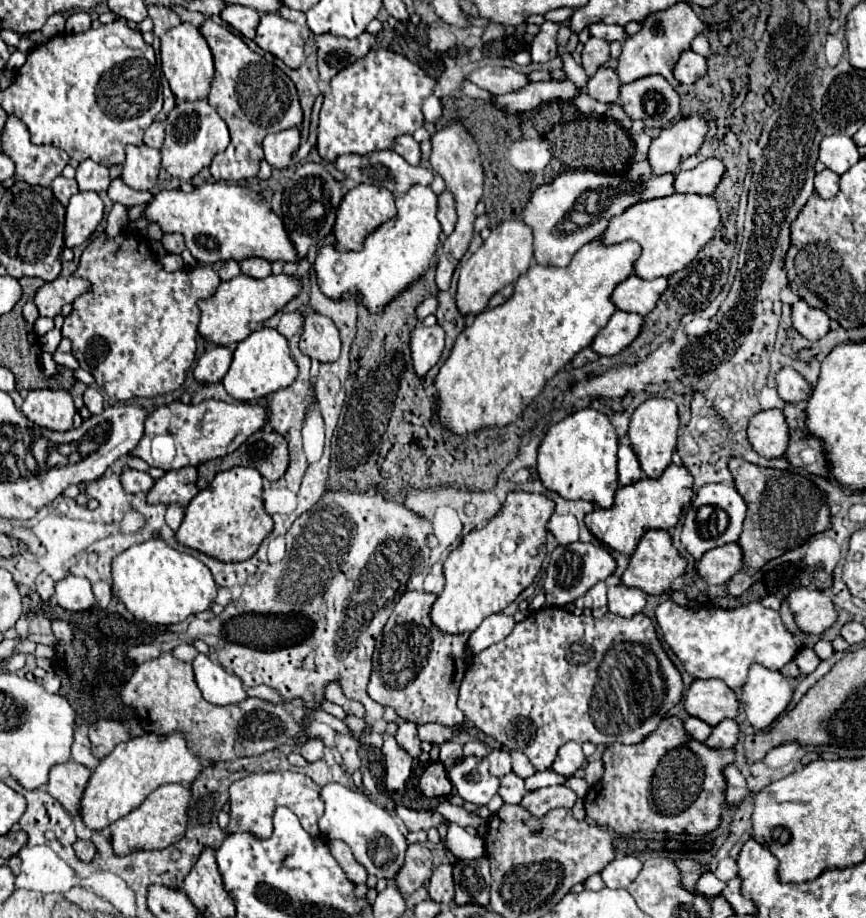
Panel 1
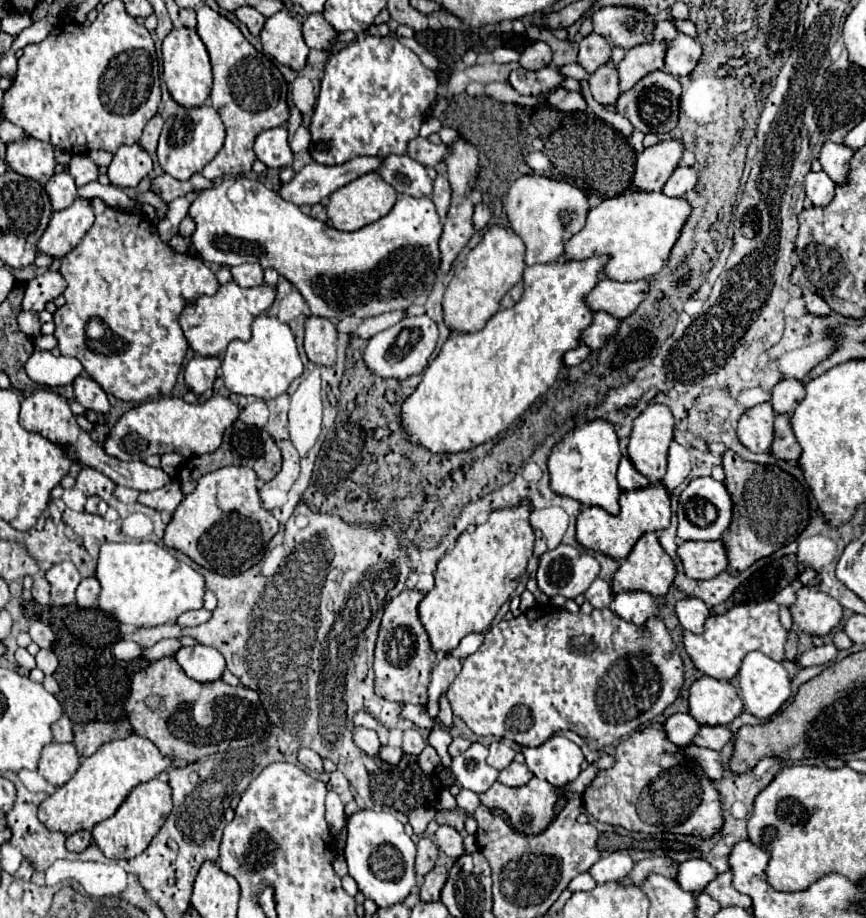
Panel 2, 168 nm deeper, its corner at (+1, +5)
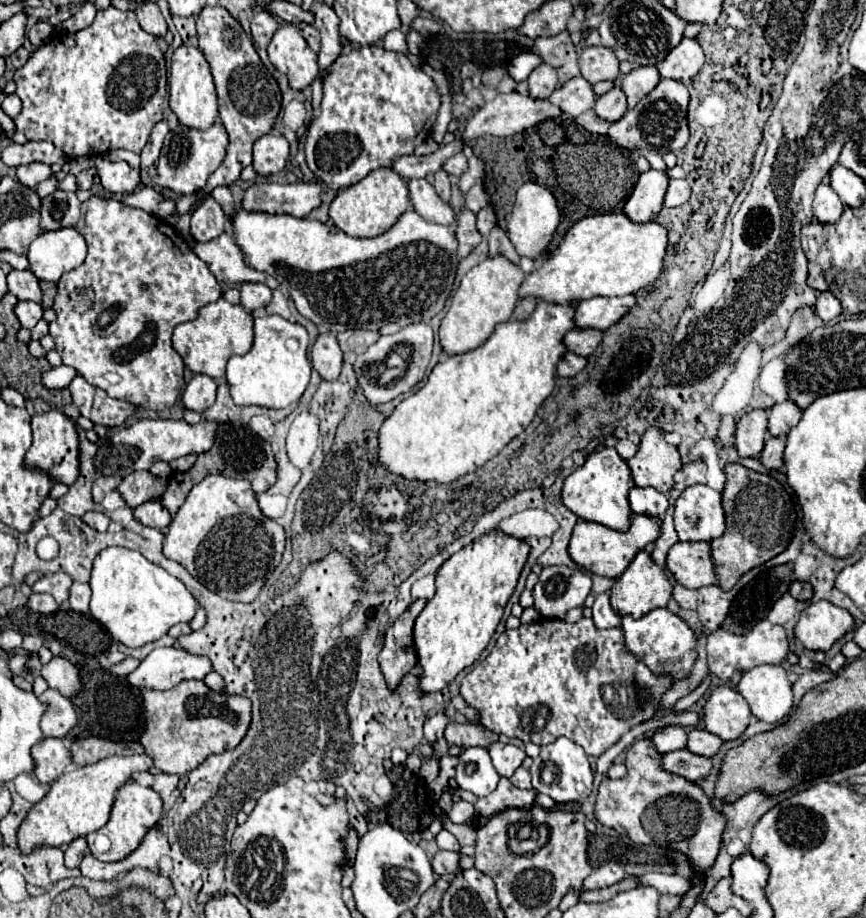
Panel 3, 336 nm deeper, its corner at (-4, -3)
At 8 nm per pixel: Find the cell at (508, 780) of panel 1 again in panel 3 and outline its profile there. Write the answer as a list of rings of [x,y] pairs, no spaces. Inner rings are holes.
[[[519,767],[519,769],[513,773],[511,783],[517,785],[519,789],[531,789],[531,775],[529,775],[529,771],[523,769],[523,767]]]

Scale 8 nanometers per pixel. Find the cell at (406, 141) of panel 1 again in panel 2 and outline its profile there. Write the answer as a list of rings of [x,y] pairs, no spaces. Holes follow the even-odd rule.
[[[418,137],[416,141],[412,141],[412,145],[408,145],[408,155],[422,163],[424,167],[436,167],[440,161],[444,161],[448,155],[450,155],[450,147],[440,143],[440,145],[434,145],[430,143],[428,139],[422,139]]]

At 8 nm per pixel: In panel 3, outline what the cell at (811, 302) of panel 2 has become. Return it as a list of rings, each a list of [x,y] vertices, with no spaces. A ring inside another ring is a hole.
[[[819,293],[817,303],[815,303],[815,311],[825,323],[829,323],[841,315],[841,303],[831,293]]]

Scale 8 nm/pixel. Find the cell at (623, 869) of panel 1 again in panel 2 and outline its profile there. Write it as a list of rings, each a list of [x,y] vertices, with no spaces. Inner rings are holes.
[[[614,851],[606,857],[602,857],[598,863],[590,867],[590,875],[596,883],[608,883],[608,881],[620,881],[620,877],[628,875],[632,871],[634,861],[628,857],[626,851]]]

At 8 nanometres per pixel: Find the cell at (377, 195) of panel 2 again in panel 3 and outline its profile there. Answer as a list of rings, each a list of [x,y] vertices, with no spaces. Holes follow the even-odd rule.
[[[375,169],[357,185],[349,185],[339,191],[329,207],[333,225],[351,237],[377,237],[385,233],[393,223],[409,209],[409,193],[405,181],[395,175],[391,169]]]

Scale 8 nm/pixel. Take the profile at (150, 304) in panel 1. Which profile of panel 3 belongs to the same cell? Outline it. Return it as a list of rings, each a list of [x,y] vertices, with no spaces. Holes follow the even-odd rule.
[[[91,197],[81,203],[81,219],[77,229],[87,241],[87,257],[73,271],[65,273],[57,283],[55,311],[57,319],[49,325],[49,335],[55,339],[55,351],[65,365],[77,369],[85,381],[107,391],[109,397],[129,401],[141,409],[163,411],[175,405],[183,391],[185,363],[173,349],[171,333],[175,325],[197,317],[199,307],[213,303],[221,297],[221,287],[207,263],[201,261],[185,243],[181,233],[173,225],[157,219],[141,209],[127,207],[119,201],[101,201]],[[93,289],[93,305],[89,311],[79,313],[71,305],[71,295]]]

